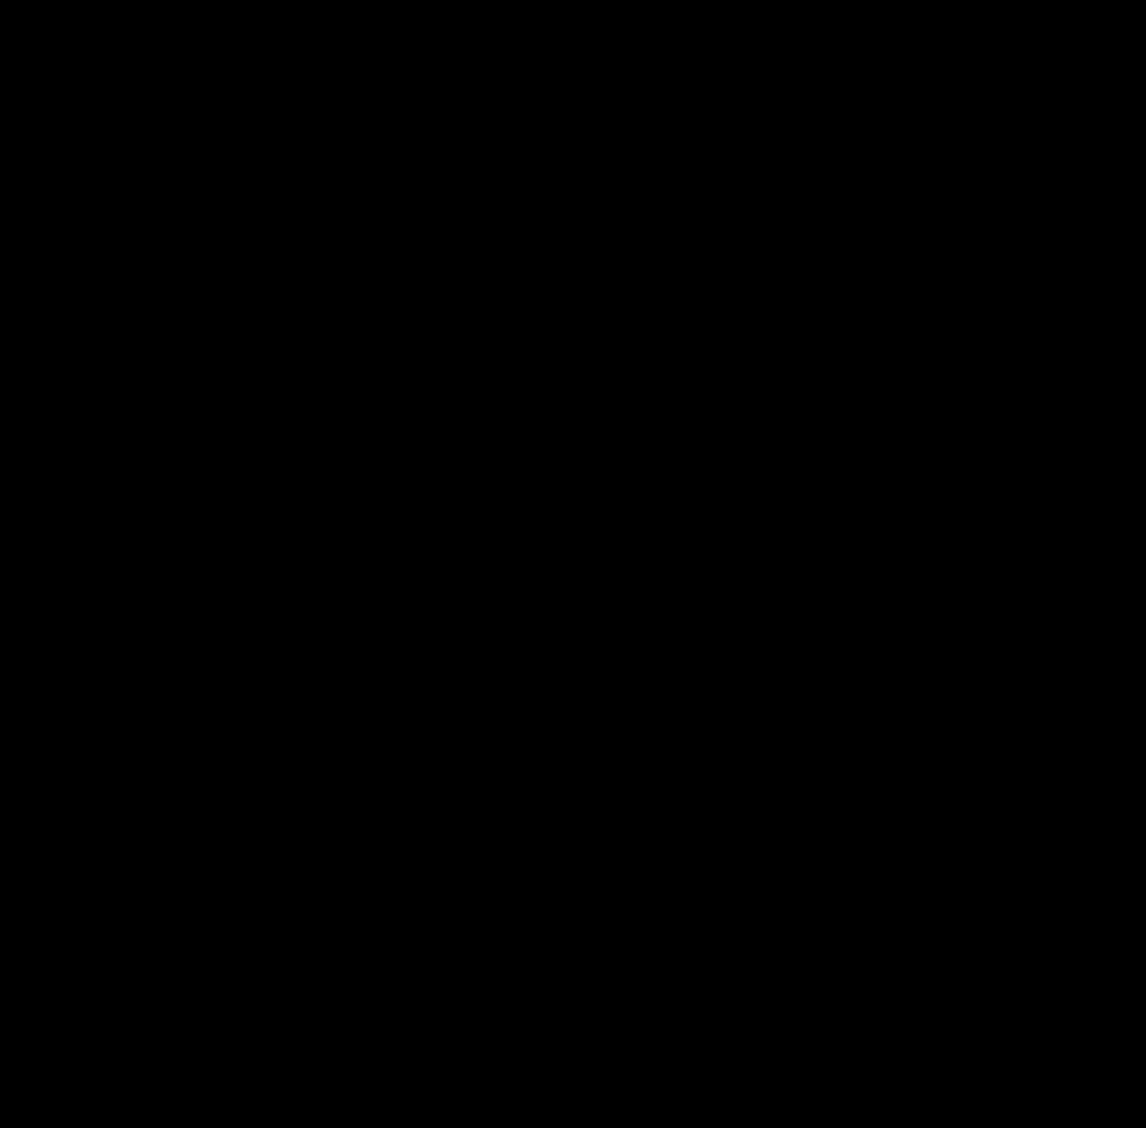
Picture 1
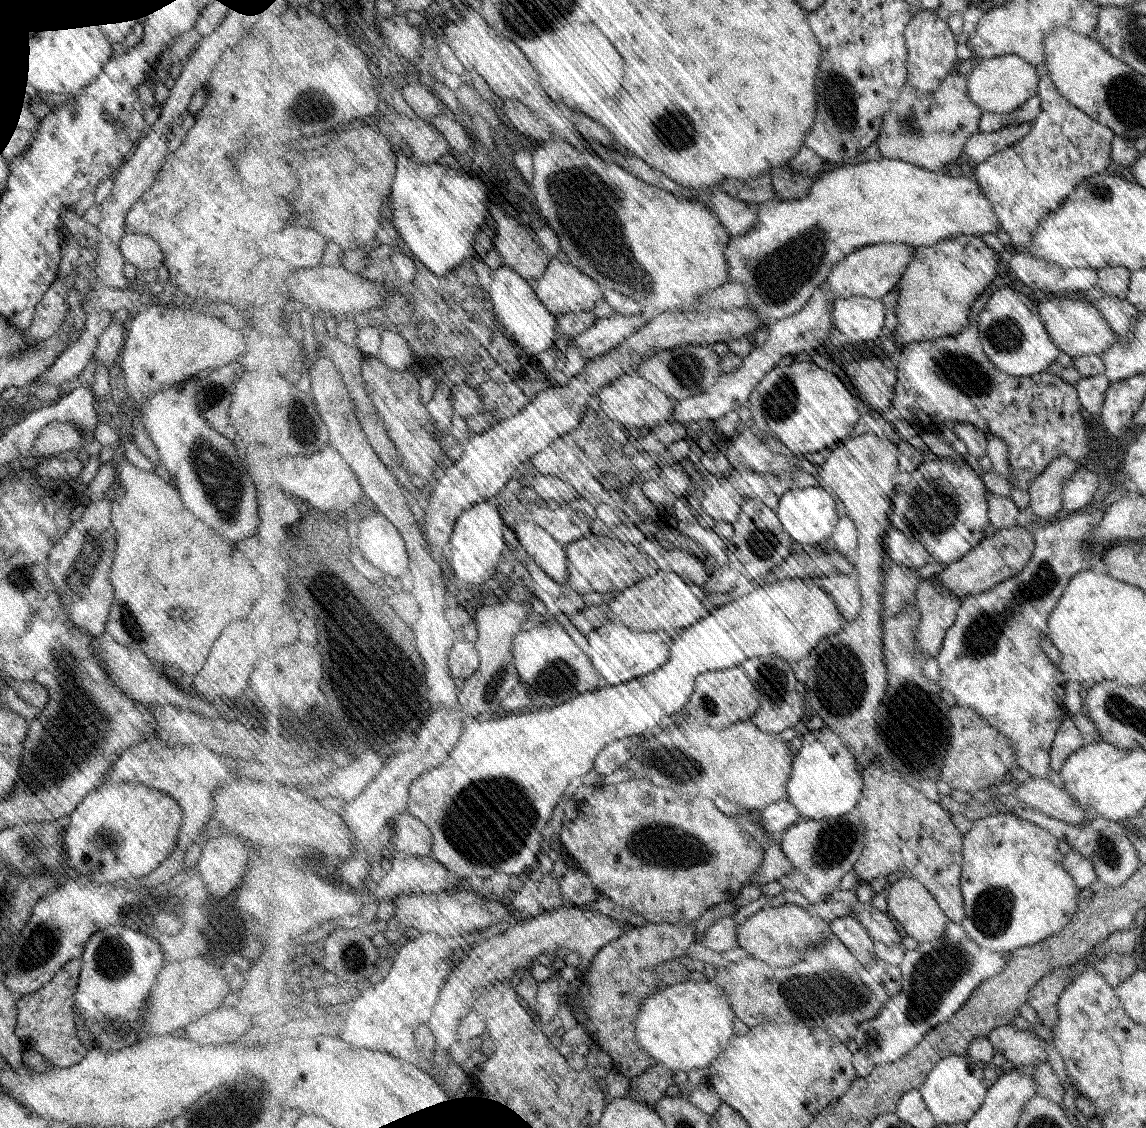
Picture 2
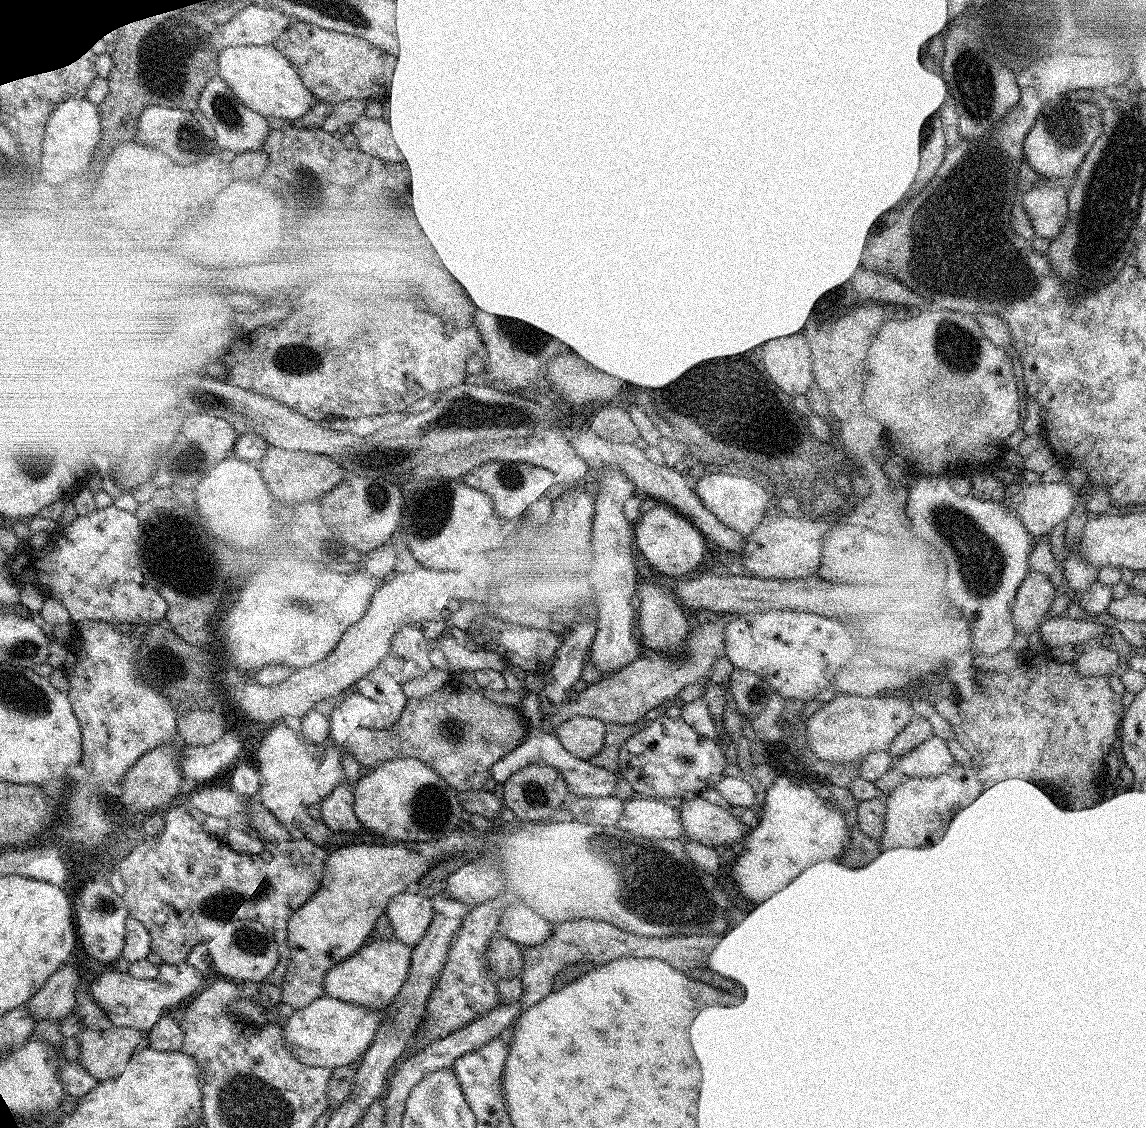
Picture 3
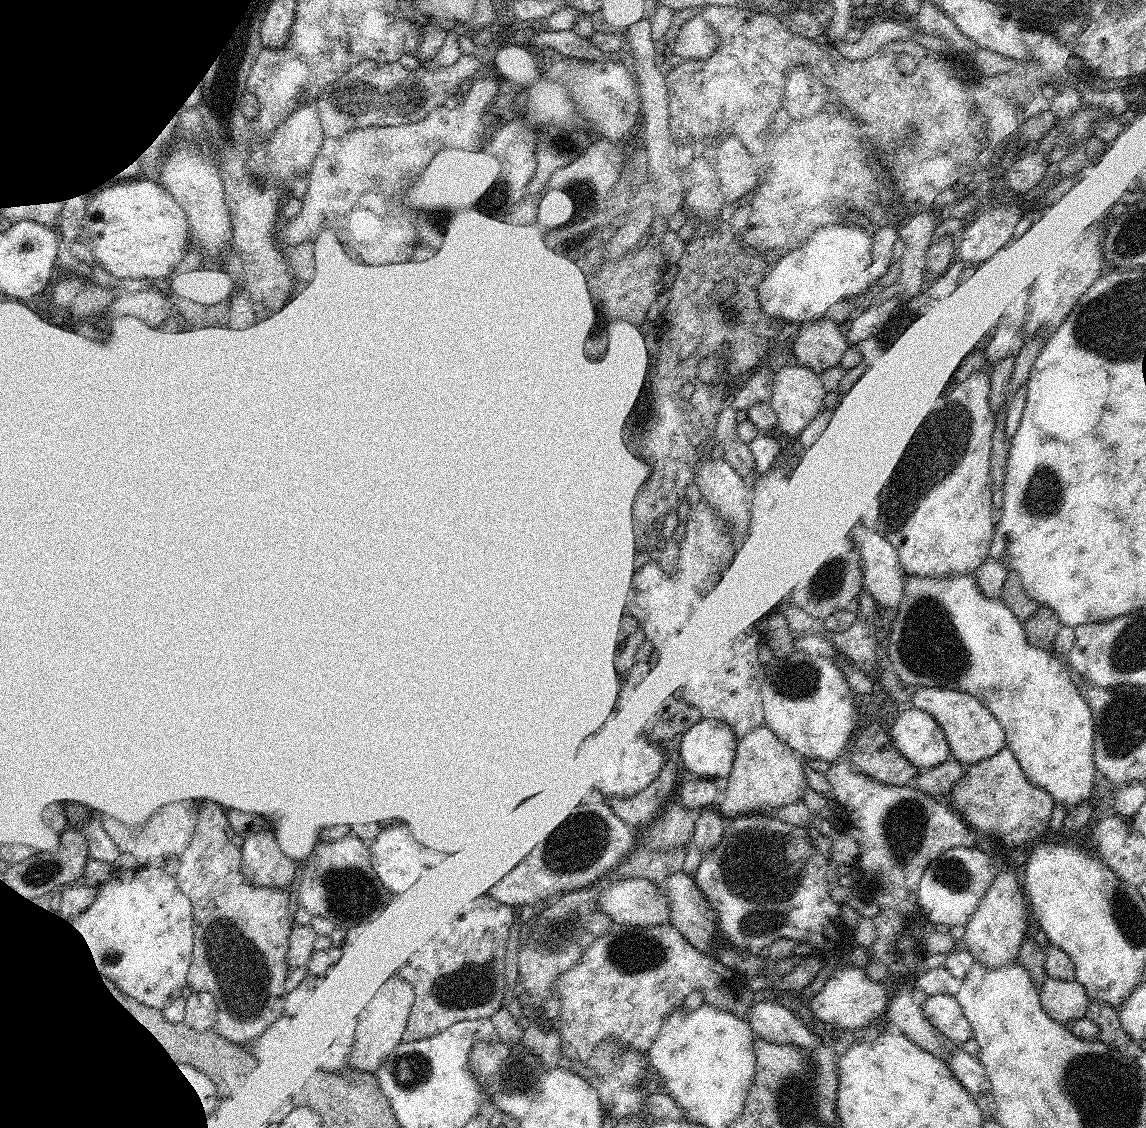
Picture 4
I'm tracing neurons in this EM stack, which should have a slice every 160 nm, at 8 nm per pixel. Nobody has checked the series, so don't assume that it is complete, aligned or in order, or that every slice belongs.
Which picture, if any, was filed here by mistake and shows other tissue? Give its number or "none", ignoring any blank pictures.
none

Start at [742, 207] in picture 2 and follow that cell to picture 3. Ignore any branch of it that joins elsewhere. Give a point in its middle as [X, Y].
[522, 926]

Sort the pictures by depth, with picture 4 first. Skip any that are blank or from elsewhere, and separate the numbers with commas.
4, 2, 3

